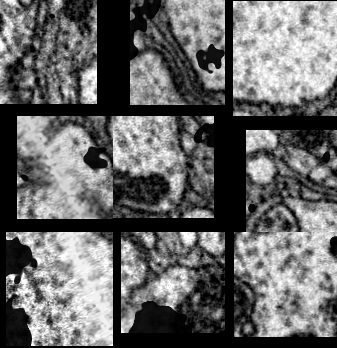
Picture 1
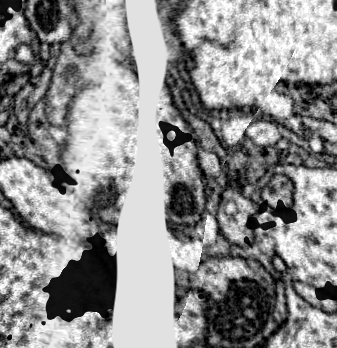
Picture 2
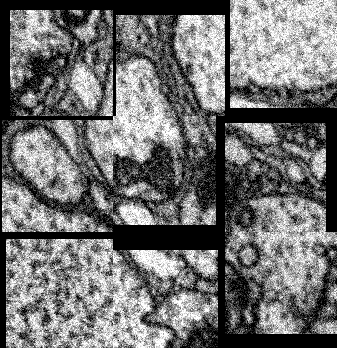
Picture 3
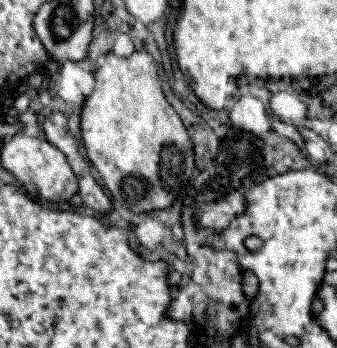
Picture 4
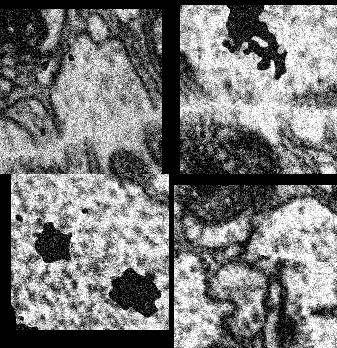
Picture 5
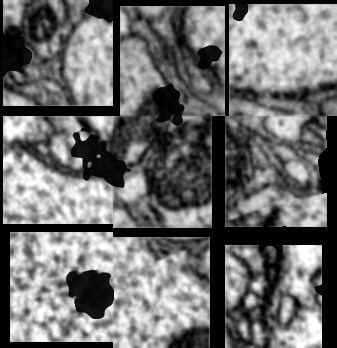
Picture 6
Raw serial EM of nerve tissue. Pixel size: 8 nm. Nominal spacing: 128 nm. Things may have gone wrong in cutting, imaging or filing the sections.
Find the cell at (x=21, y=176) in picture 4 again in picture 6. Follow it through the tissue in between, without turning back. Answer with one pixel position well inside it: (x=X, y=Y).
(x=16, y=120)

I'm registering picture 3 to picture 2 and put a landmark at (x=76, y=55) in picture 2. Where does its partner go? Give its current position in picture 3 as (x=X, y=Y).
(x=104, y=43)

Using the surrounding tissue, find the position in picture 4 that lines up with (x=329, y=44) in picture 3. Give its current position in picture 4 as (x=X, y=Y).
(x=325, y=36)

